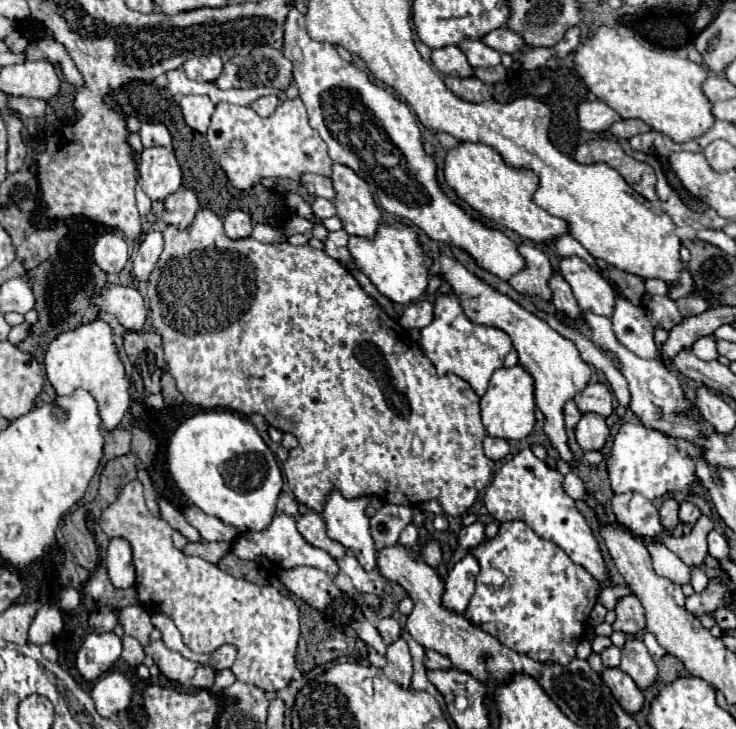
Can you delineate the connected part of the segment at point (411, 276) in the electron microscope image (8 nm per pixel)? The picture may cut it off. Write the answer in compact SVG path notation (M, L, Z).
M381 225L377 229L375 239L363 239L363 237L349 237L349 251L351 257L355 261L355 265L359 267L359 271L363 271L371 283L377 287L377 291L381 295L385 295L387 299L391 299L393 303L401 303L401 305L409 305L417 299L421 299L421 295L427 289L427 281L429 281L429 273L427 273L427 265L429 259L425 257L417 235L405 227L405 225Z

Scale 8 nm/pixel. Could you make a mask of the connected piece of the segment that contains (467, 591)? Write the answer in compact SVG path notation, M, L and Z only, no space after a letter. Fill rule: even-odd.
M469 553L463 557L455 567L449 571L449 575L443 581L443 597L441 605L453 613L463 613L473 591L475 591L475 577L479 573L477 559Z

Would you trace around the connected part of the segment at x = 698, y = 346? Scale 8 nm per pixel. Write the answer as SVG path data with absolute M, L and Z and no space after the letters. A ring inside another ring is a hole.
M709 335L709 337L699 337L695 343L693 343L693 353L703 359L703 361L711 361L711 359L717 359L717 349L715 349L715 339Z

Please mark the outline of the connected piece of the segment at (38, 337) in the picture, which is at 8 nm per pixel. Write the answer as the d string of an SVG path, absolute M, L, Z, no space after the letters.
M81 221L65 237L65 241L61 241L61 247L55 259L51 257L49 261L41 263L37 269L29 271L29 285L35 293L35 301L37 301L35 311L39 313L39 321L31 327L29 337L21 341L17 347L33 355L37 361L45 359L47 347L57 335L97 319L99 307L93 303L93 295L97 295L107 283L107 275L93 261L93 245L99 233L101 229L95 223Z

